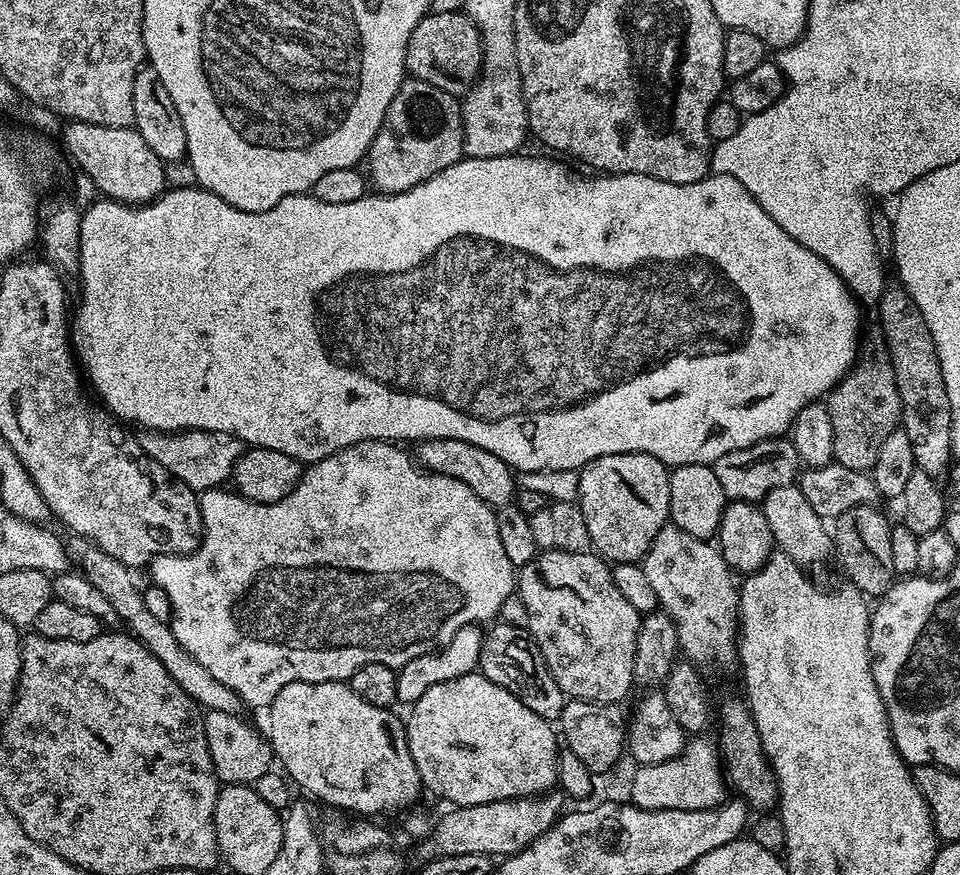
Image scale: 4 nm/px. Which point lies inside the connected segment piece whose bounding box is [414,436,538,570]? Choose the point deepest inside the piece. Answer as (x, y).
(490, 477)

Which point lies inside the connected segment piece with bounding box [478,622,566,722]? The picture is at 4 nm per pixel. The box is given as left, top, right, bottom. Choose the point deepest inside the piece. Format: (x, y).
(509, 657)

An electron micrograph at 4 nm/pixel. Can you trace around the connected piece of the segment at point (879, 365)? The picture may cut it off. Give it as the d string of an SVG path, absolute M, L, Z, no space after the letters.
M883 339L870 341L866 348L867 344L856 363L828 393L826 403L830 426L834 426L833 461L846 466L846 470L871 473L872 467L881 463L886 438L901 427L901 407Z

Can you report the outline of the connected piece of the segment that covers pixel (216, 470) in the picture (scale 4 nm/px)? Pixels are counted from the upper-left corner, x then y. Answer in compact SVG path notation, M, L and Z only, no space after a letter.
M181 430L174 433L145 431L139 437L142 450L158 466L178 478L193 490L207 490L223 485L231 477L238 458L246 451L244 441L237 436L223 436L221 432L194 432Z

